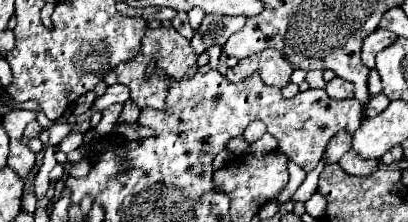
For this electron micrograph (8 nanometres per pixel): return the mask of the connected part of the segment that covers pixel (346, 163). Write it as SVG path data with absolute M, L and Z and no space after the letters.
M347 152L347 156L339 160L339 166L351 176L369 176L377 170L377 162L371 166L369 160L359 160L359 156L355 156L353 152Z

